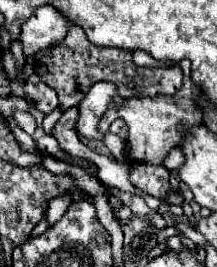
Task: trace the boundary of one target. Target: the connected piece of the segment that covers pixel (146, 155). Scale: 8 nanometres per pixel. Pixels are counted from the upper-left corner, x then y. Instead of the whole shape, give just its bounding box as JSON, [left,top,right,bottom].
[119,59,201,164]

